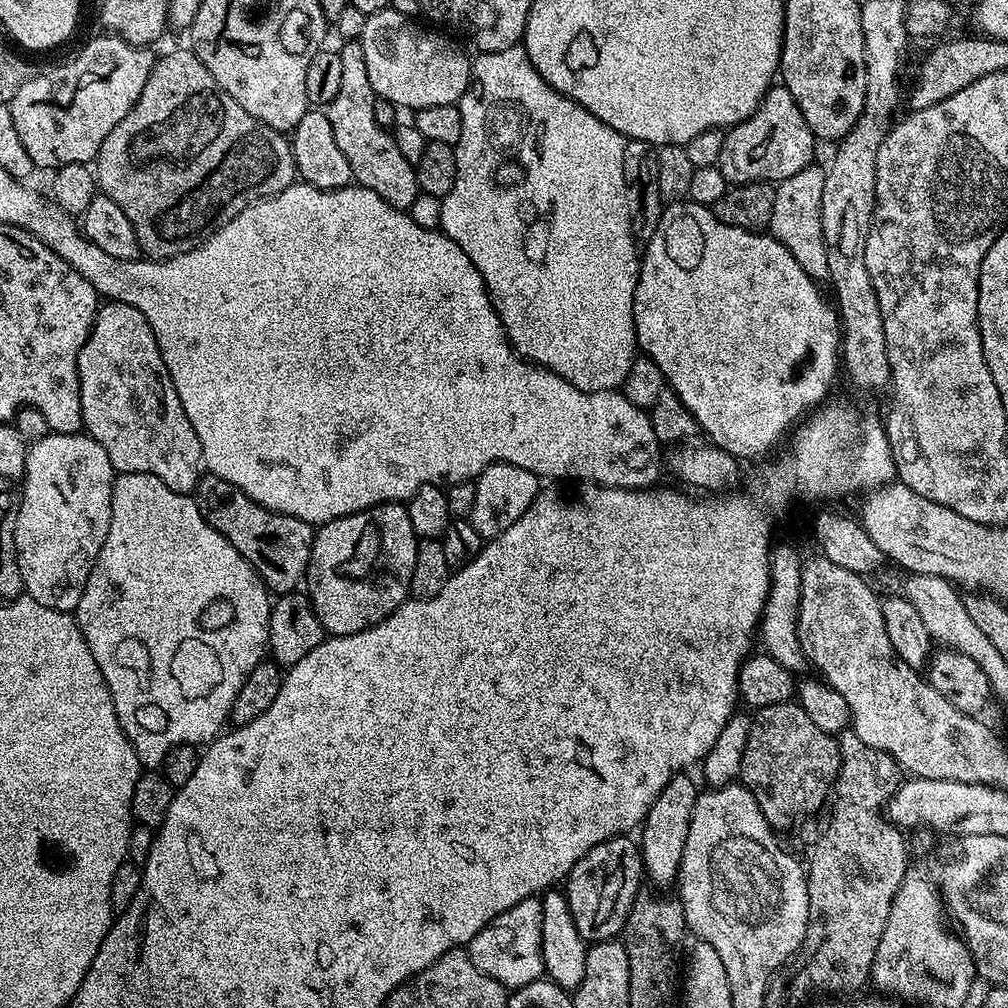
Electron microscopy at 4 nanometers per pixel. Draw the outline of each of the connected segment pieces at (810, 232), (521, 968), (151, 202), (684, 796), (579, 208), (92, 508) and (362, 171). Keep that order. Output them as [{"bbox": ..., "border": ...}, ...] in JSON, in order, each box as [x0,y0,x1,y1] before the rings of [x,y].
[{"bbox":[768,164,829,282],"border":[[[818,164],[804,167],[775,187],[774,211],[768,230],[776,240],[782,242],[795,261],[809,277],[817,282],[828,277],[829,263],[826,262],[826,244],[822,235],[822,191],[825,185],[824,168]]]},{"bbox":[466,898,544,990],"border":[[[533,898],[510,906],[498,914],[466,946],[468,957],[490,978],[494,978],[505,989],[515,990],[544,976],[542,962],[542,908],[540,900]]]},{"bbox":[94,50,298,258],"border":[[[191,50],[157,59],[130,114],[106,134],[94,171],[99,191],[122,206],[122,214],[130,218],[130,226],[138,234],[141,253],[148,258],[167,258],[194,250],[246,206],[278,194],[298,180],[289,137],[246,114],[214,82],[214,74]]]},{"bbox":[638,774,698,884],"border":[[[688,774],[670,778],[666,786],[662,786],[662,794],[654,798],[654,806],[646,814],[642,827],[638,832],[638,847],[642,872],[656,884],[677,883],[682,862],[682,850],[686,850],[686,834],[690,834],[690,818],[692,807],[696,805],[698,787]]]},{"bbox":[440,47,641,392],"border":[[[519,47],[507,48],[502,54],[480,54],[472,60],[472,80],[468,83],[468,89],[464,91],[464,97],[460,99],[458,105],[462,114],[462,138],[458,138],[458,142],[454,146],[456,149],[456,161],[458,162],[458,178],[454,178],[454,190],[450,190],[450,194],[442,199],[440,228],[443,229],[444,235],[449,236],[451,240],[456,240],[458,246],[462,246],[462,250],[466,250],[466,254],[470,258],[470,262],[474,262],[478,274],[482,274],[484,284],[488,288],[488,296],[491,298],[494,310],[500,319],[500,325],[504,327],[504,333],[508,335],[508,342],[516,349],[518,355],[532,361],[533,364],[539,364],[542,368],[549,368],[551,372],[558,374],[566,382],[570,382],[570,386],[574,386],[578,390],[583,392],[610,392],[613,389],[619,389],[623,385],[624,379],[628,377],[630,366],[638,355],[636,331],[634,330],[634,290],[640,277],[641,257],[638,255],[638,248],[636,252],[638,241],[632,235],[632,223],[630,222],[630,210],[628,209],[628,189],[630,184],[624,178],[624,167],[622,166],[626,140],[625,137],[617,134],[612,128],[608,128],[606,122],[596,119],[594,114],[585,112],[581,104],[573,104],[570,98],[566,98],[558,90],[548,87],[545,80],[541,80],[539,77],[538,70],[534,70],[530,58],[523,55]]]},{"bbox":[14,431,117,613],"border":[[[49,431],[29,447],[22,481],[24,497],[21,495],[18,500],[14,538],[23,591],[42,606],[75,613],[92,563],[98,558],[102,542],[106,542],[106,534],[110,530],[112,483],[116,478],[117,473],[106,450],[87,434]]]},{"bbox":[326,40,420,209],"border":[[[346,40],[339,45],[338,51],[342,60],[342,78],[339,83],[338,94],[327,104],[326,111],[330,118],[330,126],[334,130],[334,138],[350,162],[353,181],[359,187],[374,190],[374,194],[381,196],[391,208],[408,209],[414,202],[414,198],[420,193],[420,187],[416,181],[416,170],[403,152],[399,149],[395,135],[389,129],[378,126],[374,119],[374,102],[378,98],[374,86],[370,86],[370,74],[366,74],[366,53],[362,51],[359,40]]]}]

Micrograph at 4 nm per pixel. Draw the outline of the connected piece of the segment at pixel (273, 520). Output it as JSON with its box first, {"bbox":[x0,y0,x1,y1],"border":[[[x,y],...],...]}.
{"bbox":[194,474,313,596],"border":[[[211,474],[201,475],[194,489],[194,499],[202,518],[250,562],[250,566],[260,575],[265,588],[276,596],[297,591],[305,579],[310,550],[312,549],[313,525],[293,516],[266,510],[254,502],[238,486]]]}

